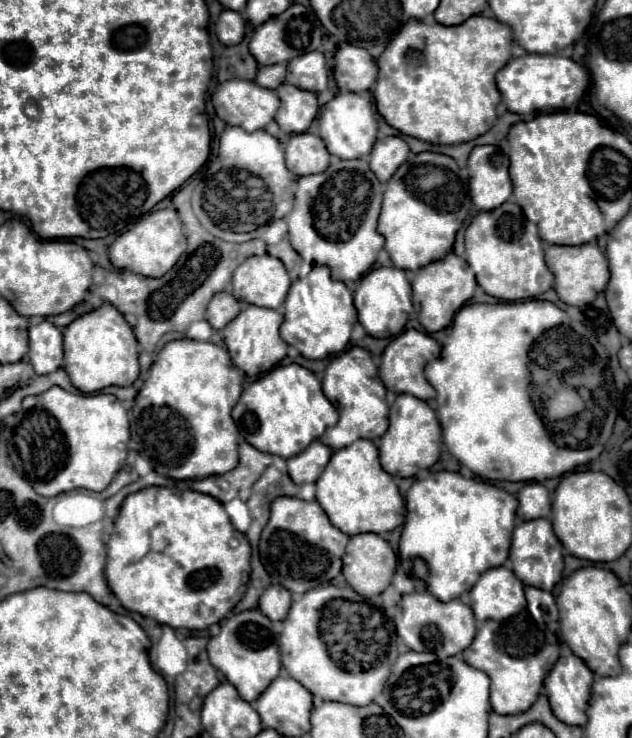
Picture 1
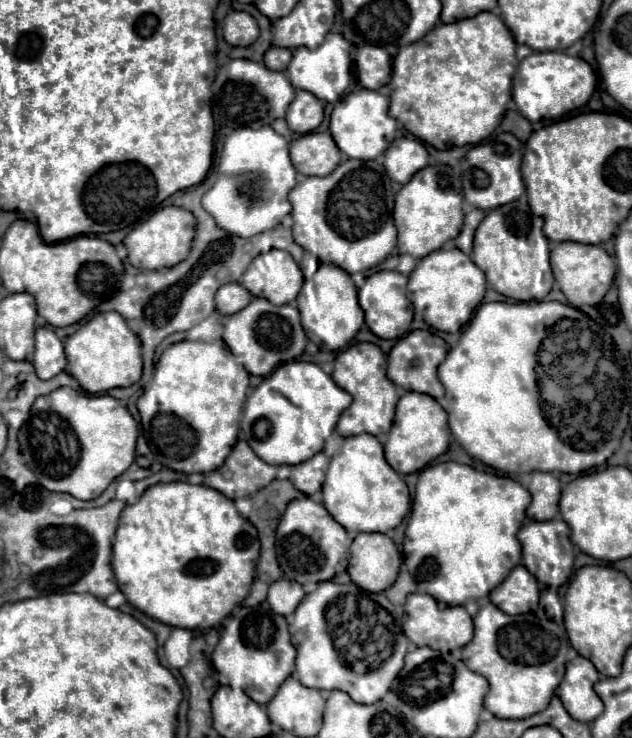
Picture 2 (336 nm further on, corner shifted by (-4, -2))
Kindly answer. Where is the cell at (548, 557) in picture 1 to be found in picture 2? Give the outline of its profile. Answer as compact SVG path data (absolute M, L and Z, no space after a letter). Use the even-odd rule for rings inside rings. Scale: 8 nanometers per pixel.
M564 520L526 522L518 532L518 540L522 544L522 564L540 584L548 588L558 588L570 578L574 564L574 546L570 542L570 528Z

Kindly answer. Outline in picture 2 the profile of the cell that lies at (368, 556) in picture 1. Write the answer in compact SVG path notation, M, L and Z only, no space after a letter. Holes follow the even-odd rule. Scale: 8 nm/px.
M358 534L350 546L348 574L366 592L388 590L400 568L400 552L386 534Z

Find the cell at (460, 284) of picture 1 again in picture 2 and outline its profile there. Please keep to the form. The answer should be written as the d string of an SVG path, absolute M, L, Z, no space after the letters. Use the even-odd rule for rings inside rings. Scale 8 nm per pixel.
M458 248L438 250L424 256L408 280L408 296L424 322L440 332L458 332L474 314L486 292L484 272Z

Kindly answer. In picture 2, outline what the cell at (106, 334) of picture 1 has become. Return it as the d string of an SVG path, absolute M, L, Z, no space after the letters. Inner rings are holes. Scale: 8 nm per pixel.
M100 312L92 316L66 338L64 352L68 358L68 372L88 394L106 392L118 386L132 386L142 376L140 338L128 328L126 320L118 312Z

